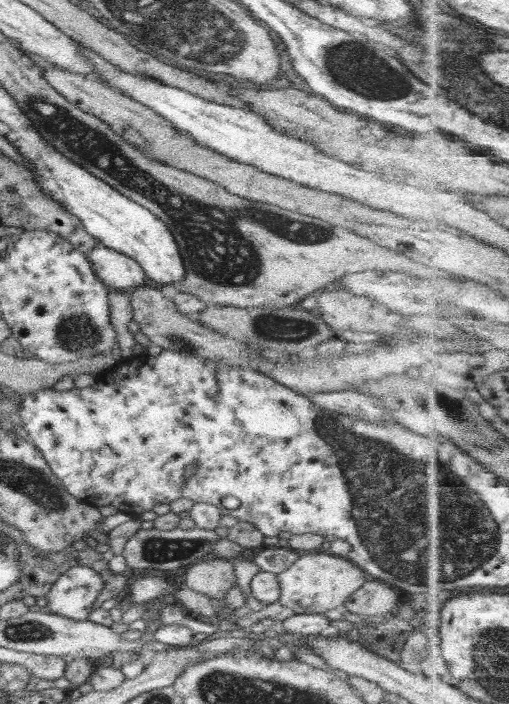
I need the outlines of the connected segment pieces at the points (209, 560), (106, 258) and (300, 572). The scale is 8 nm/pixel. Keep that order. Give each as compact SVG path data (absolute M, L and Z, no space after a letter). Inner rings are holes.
M208 556L186 568L184 584L217 602L224 601L226 593L234 583L236 583L236 575L231 560Z
M100 244L86 255L94 274L108 289L128 293L144 285L146 274L129 256Z
M317 551L299 556L284 572L277 575L280 583L278 602L295 614L323 614L332 609L342 609L347 599L368 579L368 575L352 561L331 554Z

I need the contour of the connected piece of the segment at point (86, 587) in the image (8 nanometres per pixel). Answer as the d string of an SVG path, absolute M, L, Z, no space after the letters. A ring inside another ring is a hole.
M74 565L61 573L48 591L46 611L75 621L88 620L104 587L93 568Z

